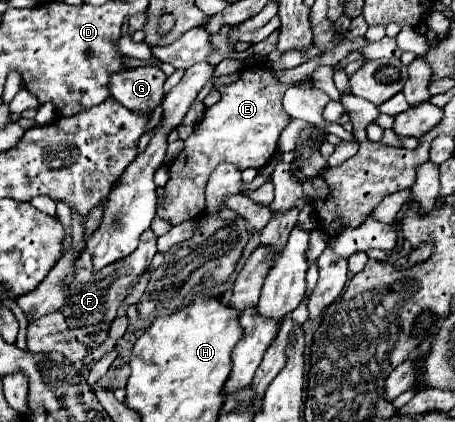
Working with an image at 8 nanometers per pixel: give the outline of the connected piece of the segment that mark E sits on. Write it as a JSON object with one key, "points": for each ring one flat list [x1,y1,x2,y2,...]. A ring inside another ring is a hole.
{"points":[[256,66,256,68,242,70,240,78,234,84,218,88,218,92,222,94,220,102,206,108,204,118,196,124,194,134,186,140,184,150,178,154,178,158,172,162,172,166,168,170,170,178,164,186,164,196,158,200,156,216,160,216,162,220,168,220,172,226,176,226,184,220,192,220,198,214,202,214,204,212,204,192,206,192,208,176,222,162,236,164,240,170,248,170,248,168,260,170,272,160,272,156,276,154,276,144,278,144,280,130,288,124,288,114,282,110,282,94,288,86,280,84,276,78,278,78,278,74,274,70,268,70,266,66]]}

